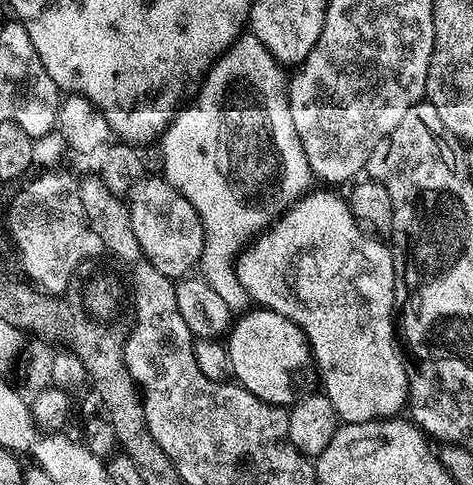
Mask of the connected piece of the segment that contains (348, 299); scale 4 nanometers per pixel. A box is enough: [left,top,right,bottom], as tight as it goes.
[236,191,410,425]

